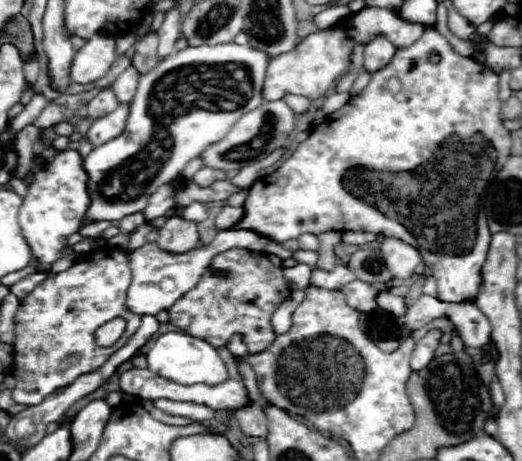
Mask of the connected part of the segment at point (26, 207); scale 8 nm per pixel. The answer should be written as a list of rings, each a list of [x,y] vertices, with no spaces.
[[[74,150],[56,152],[56,158],[34,176],[24,204],[20,206],[18,222],[38,264],[38,272],[48,272],[52,268],[66,248],[66,238],[82,226],[84,210],[88,208],[88,192],[84,190],[86,180],[82,158]]]

